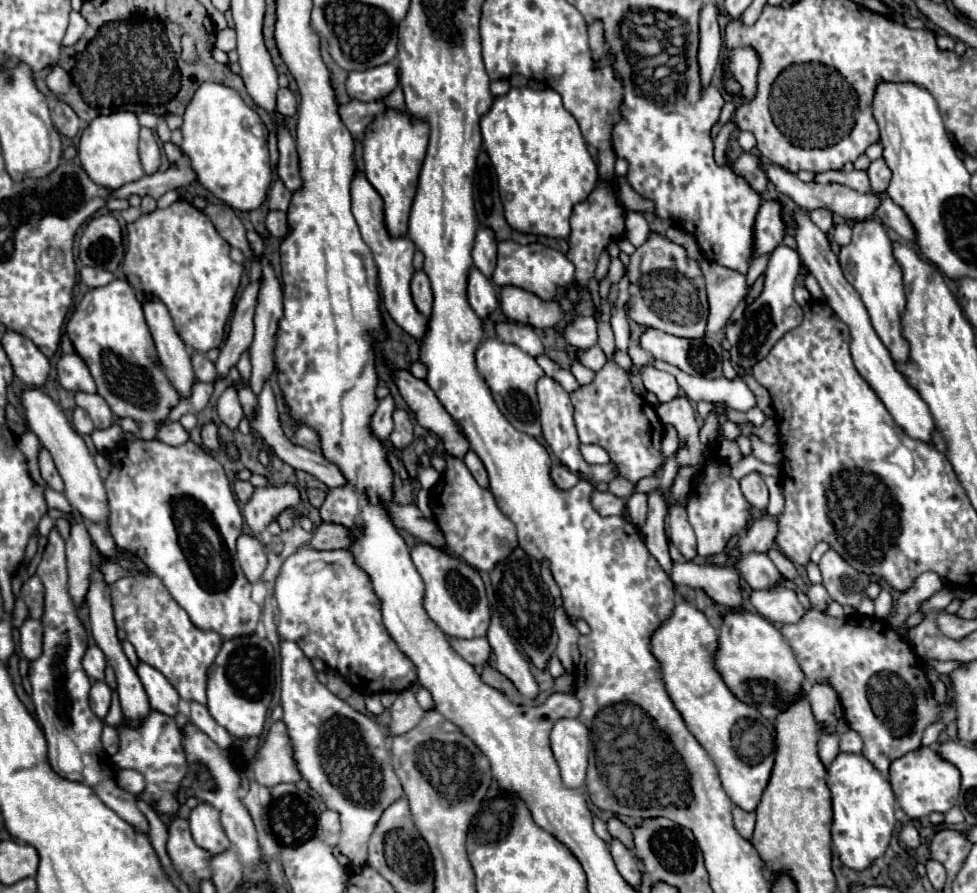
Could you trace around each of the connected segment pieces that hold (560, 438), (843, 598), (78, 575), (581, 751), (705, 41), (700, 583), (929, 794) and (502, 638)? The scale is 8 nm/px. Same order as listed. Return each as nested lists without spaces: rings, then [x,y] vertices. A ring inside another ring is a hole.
[[[544,375],[538,381],[538,399],[540,399],[542,435],[544,435],[544,441],[550,445],[552,453],[558,457],[558,461],[564,463],[580,479],[592,481],[592,485],[598,485],[602,481],[610,483],[618,475],[616,467],[612,463],[608,463],[608,465],[588,465],[584,461],[582,453],[580,453],[580,441],[578,441],[578,435],[576,435],[576,427],[574,427],[574,407],[570,403],[570,395],[562,389],[562,385],[556,383],[554,379],[550,379],[548,375]]]
[[[826,551],[820,559],[820,571],[822,571],[822,585],[830,593],[834,601],[840,605],[852,605],[858,607],[864,595],[864,585],[860,579],[860,573],[848,565],[836,551]]]
[[[76,513],[68,517],[72,523],[70,539],[66,541],[68,555],[68,593],[76,607],[86,601],[88,593],[88,575],[92,575],[92,541],[84,527],[84,519]]]
[[[560,719],[552,729],[552,751],[562,781],[570,789],[584,787],[588,767],[588,729],[578,719]]]
[[[704,5],[700,11],[700,49],[698,49],[698,65],[700,65],[700,81],[704,87],[710,85],[716,63],[722,51],[722,37],[716,19],[716,7]]]
[[[672,561],[670,579],[674,585],[702,589],[710,599],[728,609],[738,609],[742,603],[740,573],[736,567],[712,567],[696,565],[694,561]]]
[[[920,747],[892,763],[890,785],[902,811],[912,819],[922,819],[934,811],[946,813],[958,803],[960,771],[956,771],[956,767],[952,767],[952,763],[948,763],[946,759],[940,759],[940,755],[936,755],[936,749]]]
[[[498,613],[492,615],[492,623],[488,629],[488,641],[494,649],[494,661],[496,661],[496,669],[508,677],[514,687],[520,691],[520,695],[530,703],[538,697],[540,689],[536,679],[530,673],[530,665],[528,661],[520,655],[520,651],[514,647],[508,631],[502,627],[502,619]]]

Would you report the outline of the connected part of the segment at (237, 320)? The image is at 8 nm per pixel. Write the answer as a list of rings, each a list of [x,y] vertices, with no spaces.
[[[250,283],[240,301],[236,303],[232,321],[230,321],[230,333],[228,339],[224,343],[224,347],[220,349],[220,357],[216,361],[216,373],[218,379],[226,379],[228,371],[232,367],[236,367],[240,355],[244,351],[248,351],[248,347],[252,345],[254,339],[254,309],[256,309],[256,297],[258,297],[258,289],[260,283]]]

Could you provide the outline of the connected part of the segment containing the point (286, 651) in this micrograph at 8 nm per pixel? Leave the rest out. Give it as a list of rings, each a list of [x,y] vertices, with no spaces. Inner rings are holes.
[[[282,641],[282,709],[284,709],[282,721],[288,727],[296,769],[300,771],[302,779],[308,781],[310,789],[314,789],[324,799],[326,807],[340,815],[340,823],[342,823],[342,833],[340,833],[342,837],[338,843],[340,853],[350,859],[350,865],[366,865],[368,839],[376,829],[380,815],[396,799],[404,795],[400,779],[396,777],[390,763],[390,755],[384,747],[384,739],[386,739],[384,729],[370,717],[354,711],[346,701],[338,699],[334,693],[330,693],[326,685],[318,683],[310,659],[292,641]]]

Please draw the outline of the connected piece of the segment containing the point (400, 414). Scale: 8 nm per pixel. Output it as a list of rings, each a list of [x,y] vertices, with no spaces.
[[[396,409],[394,411],[394,431],[390,435],[390,441],[394,443],[394,447],[404,449],[410,441],[412,441],[412,425],[410,425],[410,417],[406,411]]]

